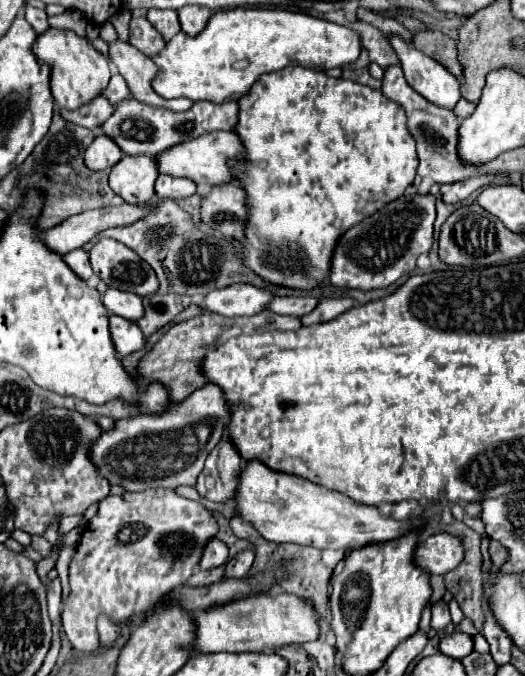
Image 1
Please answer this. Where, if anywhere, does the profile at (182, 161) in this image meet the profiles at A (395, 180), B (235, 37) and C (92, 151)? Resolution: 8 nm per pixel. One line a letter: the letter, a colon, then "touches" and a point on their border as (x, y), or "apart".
A: touches (236, 155)
B: apart
C: apart

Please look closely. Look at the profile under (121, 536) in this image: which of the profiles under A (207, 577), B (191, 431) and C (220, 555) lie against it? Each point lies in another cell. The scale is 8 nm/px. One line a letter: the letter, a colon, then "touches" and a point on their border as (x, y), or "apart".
A: touches (190, 575)
B: touches (150, 488)
C: touches (203, 551)

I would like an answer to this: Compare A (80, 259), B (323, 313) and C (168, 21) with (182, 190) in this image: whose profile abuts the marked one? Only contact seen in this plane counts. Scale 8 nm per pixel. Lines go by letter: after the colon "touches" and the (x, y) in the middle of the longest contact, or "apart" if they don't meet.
A: apart
B: apart
C: apart

